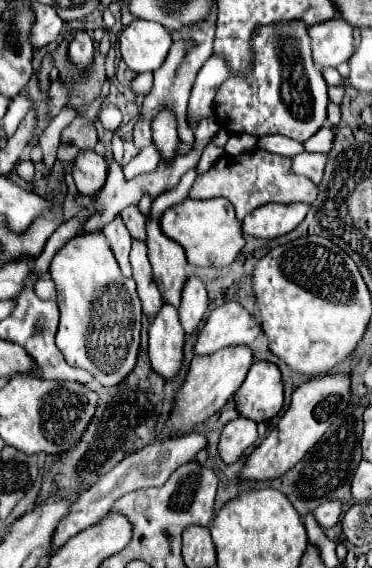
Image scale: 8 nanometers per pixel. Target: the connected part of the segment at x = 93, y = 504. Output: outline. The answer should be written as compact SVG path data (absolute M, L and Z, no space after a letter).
M187 434L187 436L177 436L177 438L171 438L171 442L155 442L155 444L149 444L145 446L143 450L139 452L133 452L129 454L123 462L119 462L111 472L107 472L97 484L93 484L87 492L79 494L77 500L73 500L69 512L59 520L55 532L53 532L53 538L51 538L51 550L55 552L57 548L61 548L71 536L75 536L77 532L81 532L83 528L87 528L89 524L97 522L101 516L105 516L113 502L117 498L121 498L123 494L127 492L133 492L133 490L139 490L139 488L149 488L149 486L161 486L169 480L169 476L183 464L187 464L189 460L195 458L195 454L199 450L205 448L205 436L201 434Z

